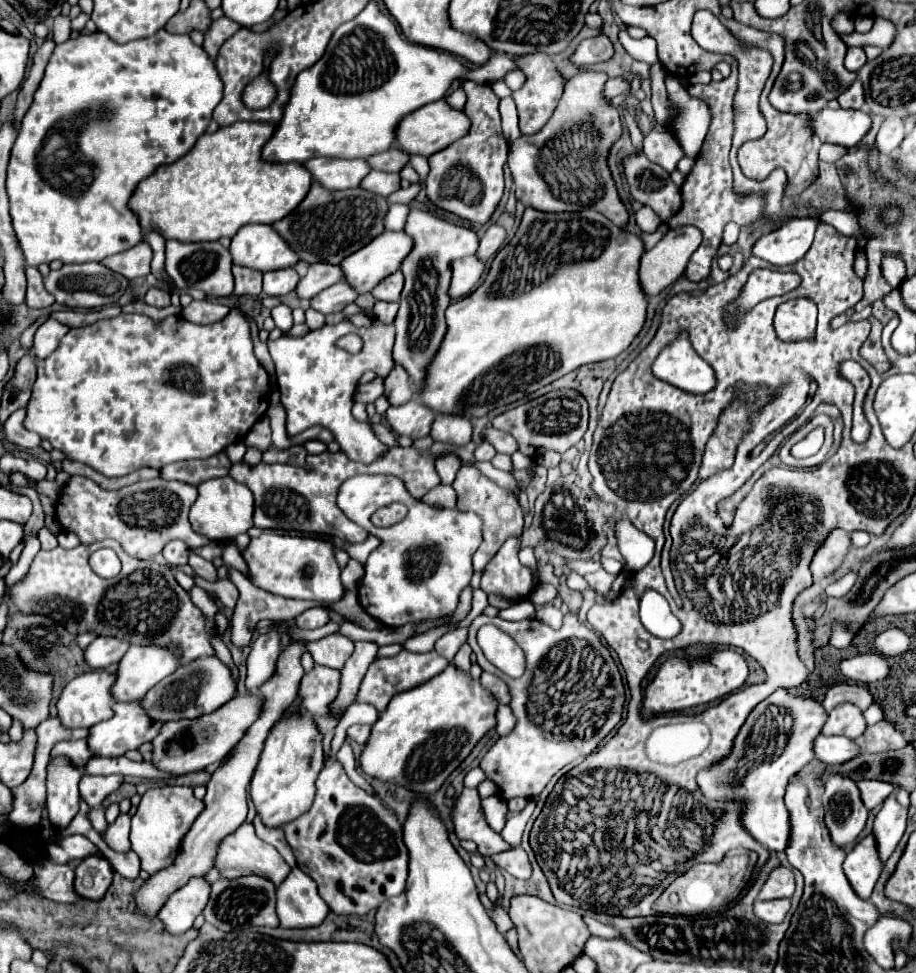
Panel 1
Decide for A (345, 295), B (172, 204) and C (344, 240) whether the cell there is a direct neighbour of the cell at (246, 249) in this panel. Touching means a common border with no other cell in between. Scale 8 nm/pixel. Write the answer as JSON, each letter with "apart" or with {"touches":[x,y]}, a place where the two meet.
{"A":"apart","B":{"touches":[251,223]},"C":{"touches":[286,241]}}

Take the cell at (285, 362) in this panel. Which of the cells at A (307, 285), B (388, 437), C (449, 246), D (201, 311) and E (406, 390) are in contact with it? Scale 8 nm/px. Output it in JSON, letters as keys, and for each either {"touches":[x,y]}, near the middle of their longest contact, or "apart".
{"A":"apart","B":{"touches":[378,438]},"C":{"touches":[393,344]},"D":"apart","E":{"touches":[389,371]}}

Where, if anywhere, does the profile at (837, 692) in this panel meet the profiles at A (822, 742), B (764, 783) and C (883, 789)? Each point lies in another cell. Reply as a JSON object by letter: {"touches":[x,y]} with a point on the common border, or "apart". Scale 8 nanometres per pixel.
{"A":"apart","B":{"touches":[824,707]},"C":"apart"}

